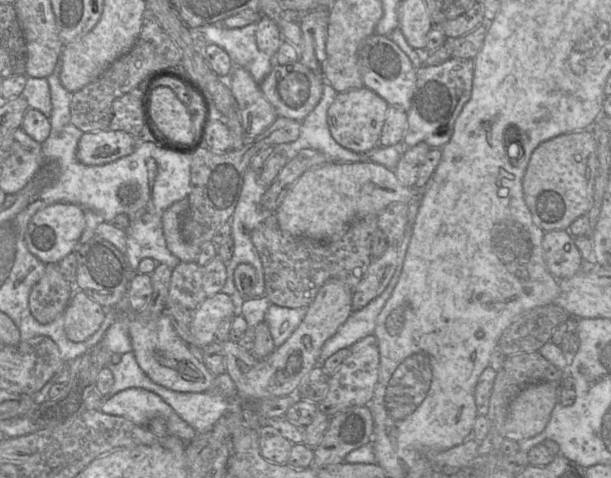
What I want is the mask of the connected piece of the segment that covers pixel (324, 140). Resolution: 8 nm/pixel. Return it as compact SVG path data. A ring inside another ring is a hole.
M324 80L322 96L314 109L300 123L299 138L308 146L336 162L369 161L365 154L357 154L340 146L331 136L327 124L327 110L337 92Z

